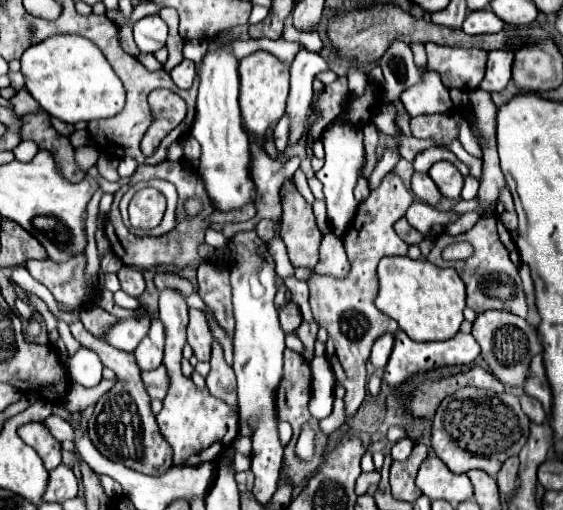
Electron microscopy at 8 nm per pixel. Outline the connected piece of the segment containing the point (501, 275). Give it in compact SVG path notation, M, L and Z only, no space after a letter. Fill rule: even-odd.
M484 212L480 216L480 220L474 224L472 230L460 234L460 236L448 236L448 234L440 234L434 242L434 248L432 252L428 254L428 260L440 268L446 268L446 266L454 266L460 274L460 278L464 280L466 284L466 290L468 290L468 306L480 314L480 312L486 312L486 310L508 310L520 318L526 318L526 312L528 312L528 306L526 306L526 298L524 298L524 290L522 290L522 280L518 276L518 266L520 266L520 260L514 262L510 258L510 252L508 248L502 244L500 236L498 236L498 220L496 220L496 214L492 212ZM460 240L466 240L472 244L474 248L474 254L466 260L460 260L460 262L446 262L442 260L442 250L452 244L452 242L460 242Z

